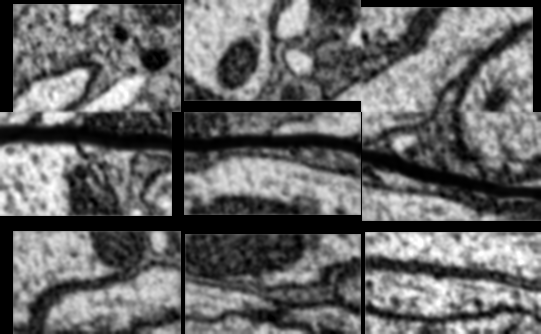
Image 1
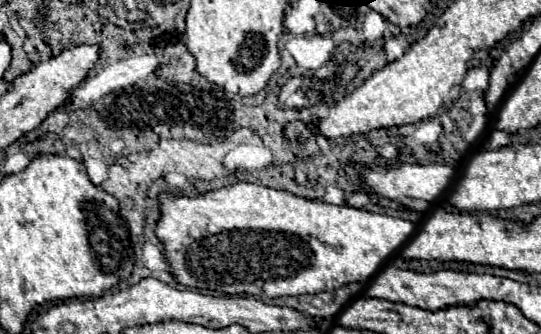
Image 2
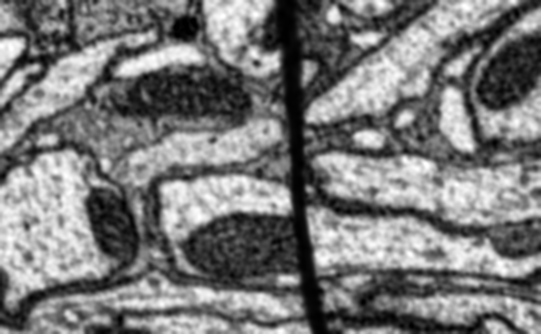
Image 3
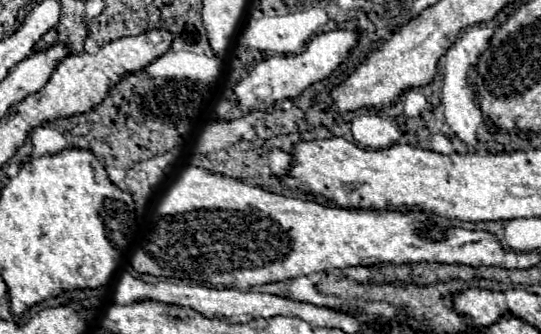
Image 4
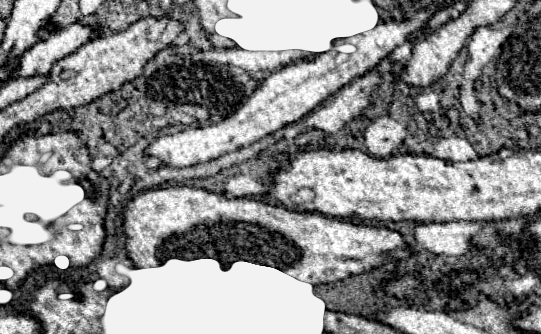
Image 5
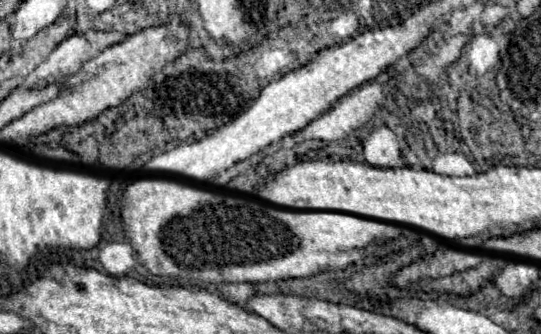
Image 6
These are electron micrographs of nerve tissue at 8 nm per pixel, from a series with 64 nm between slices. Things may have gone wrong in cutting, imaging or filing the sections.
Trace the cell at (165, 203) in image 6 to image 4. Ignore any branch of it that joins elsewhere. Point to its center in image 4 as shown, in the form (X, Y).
(171, 219)

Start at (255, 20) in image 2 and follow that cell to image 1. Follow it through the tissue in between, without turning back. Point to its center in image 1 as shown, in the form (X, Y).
(225, 33)

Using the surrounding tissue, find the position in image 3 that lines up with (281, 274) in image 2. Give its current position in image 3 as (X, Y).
(293, 263)

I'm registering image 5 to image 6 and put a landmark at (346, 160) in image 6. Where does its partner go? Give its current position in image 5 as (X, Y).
(348, 151)

